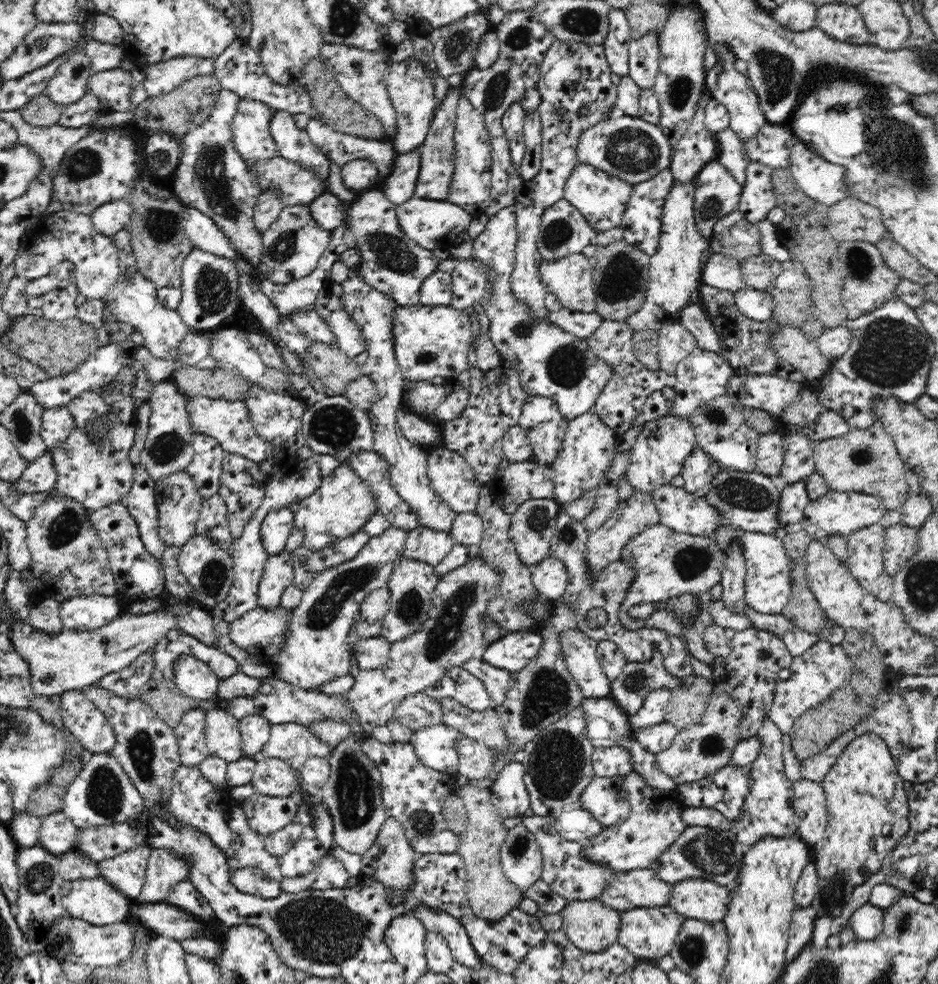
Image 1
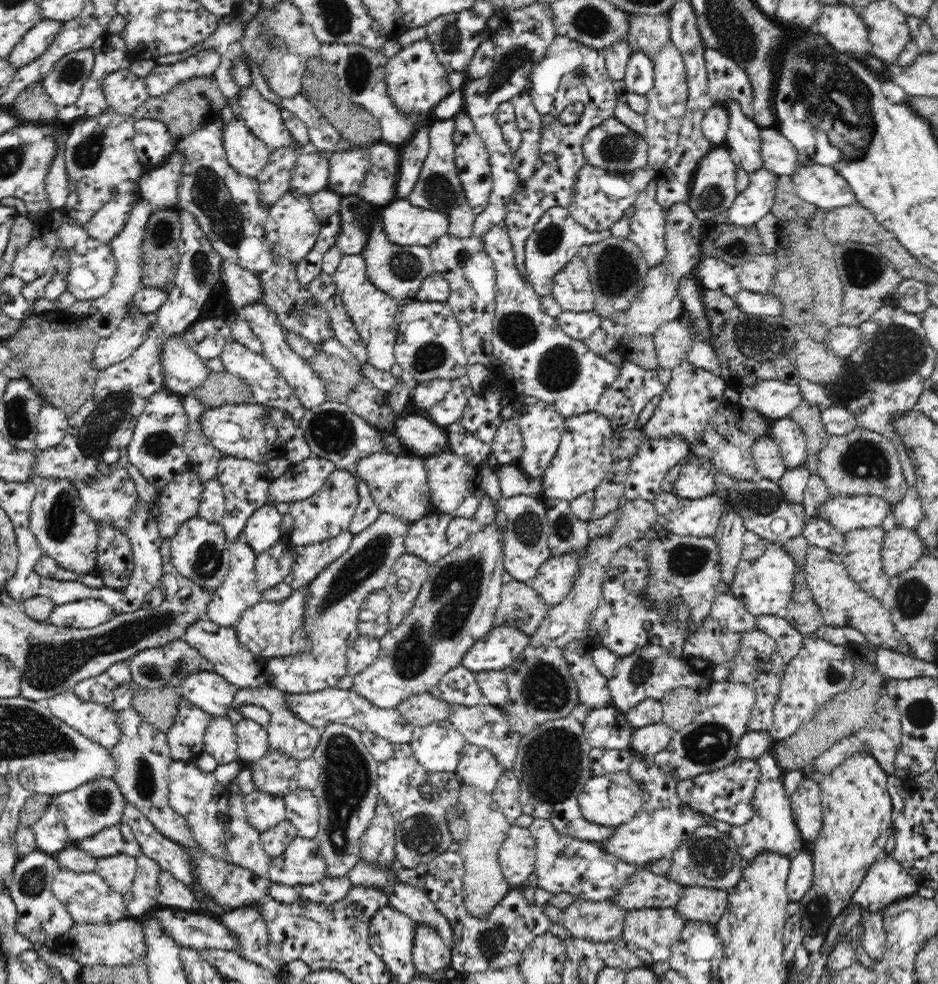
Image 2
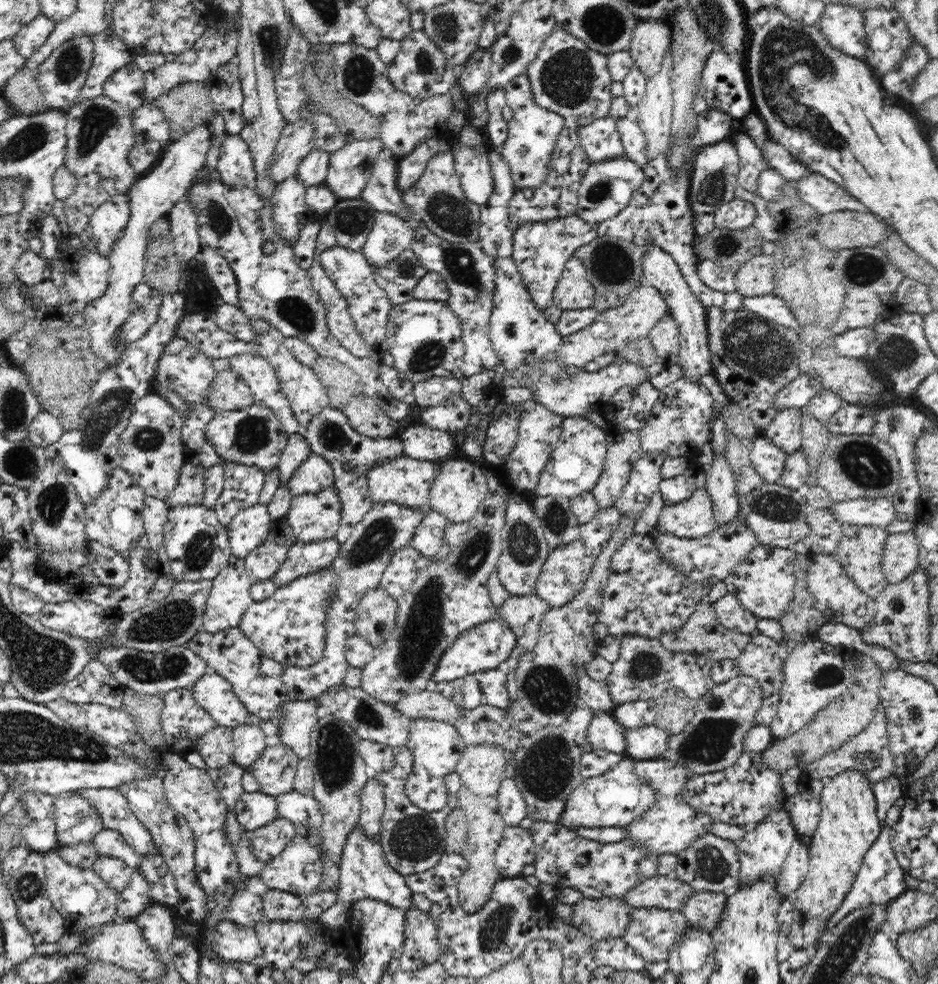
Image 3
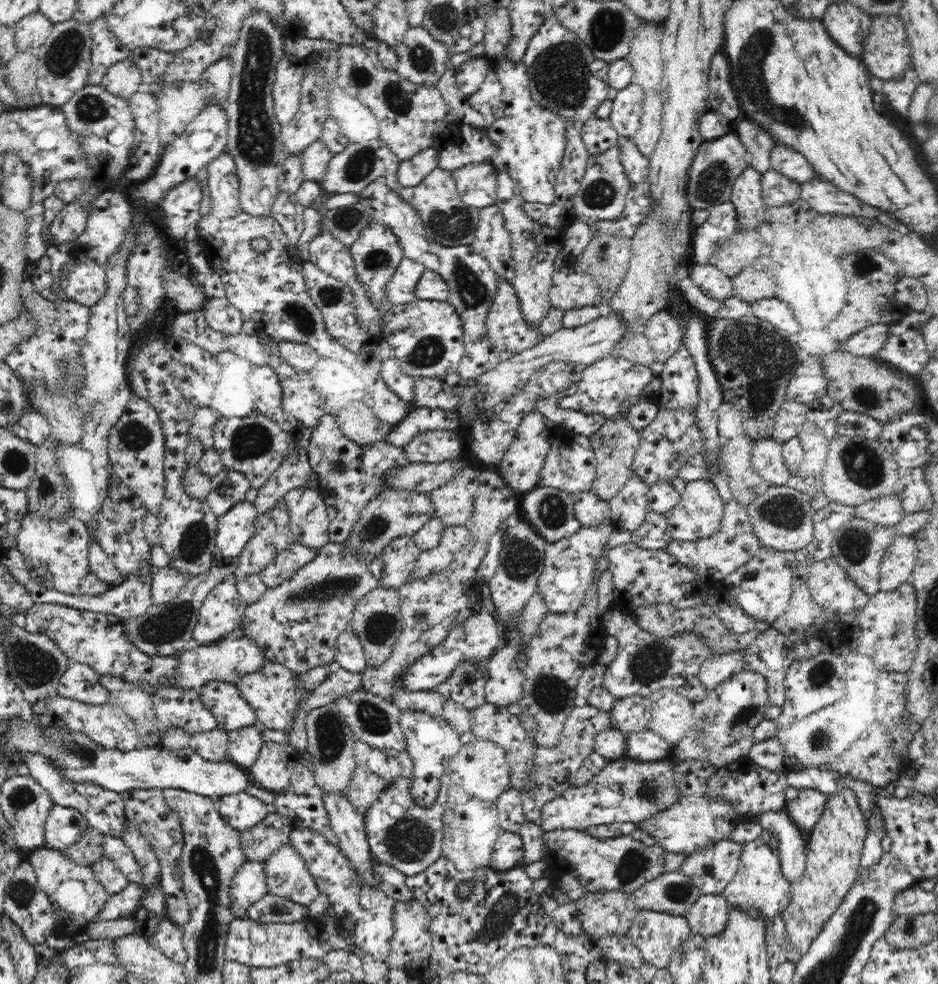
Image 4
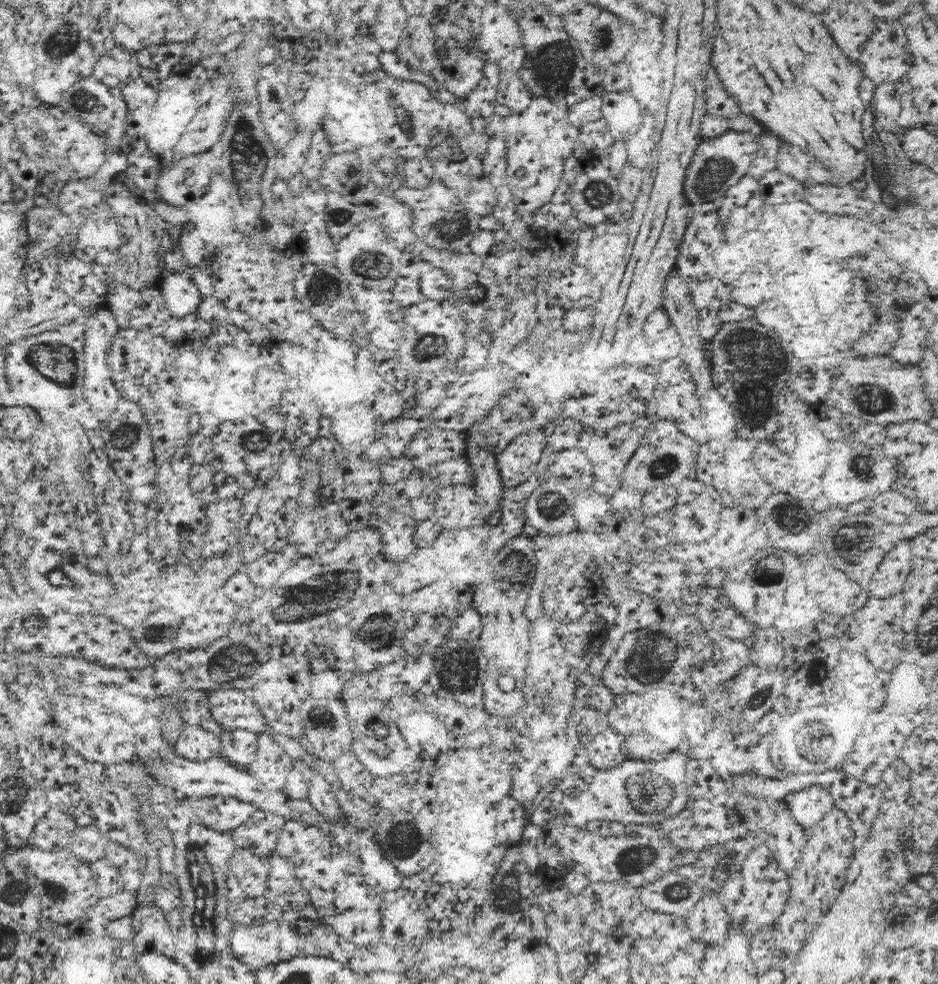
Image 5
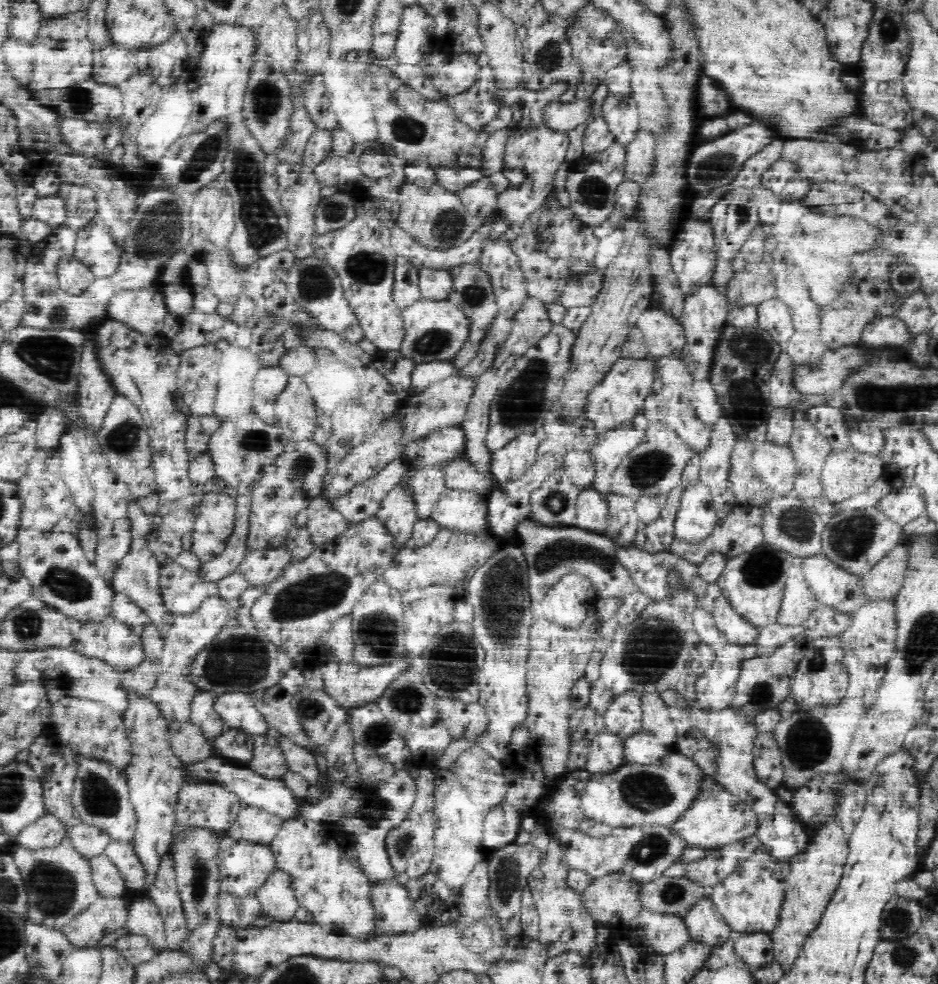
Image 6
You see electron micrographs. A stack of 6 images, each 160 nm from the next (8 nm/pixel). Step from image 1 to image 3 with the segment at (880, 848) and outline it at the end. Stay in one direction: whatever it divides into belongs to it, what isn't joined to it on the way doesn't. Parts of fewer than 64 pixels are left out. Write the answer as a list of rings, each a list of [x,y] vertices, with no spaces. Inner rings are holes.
[[[848,769],[836,777],[826,780],[821,791],[821,814],[818,828],[814,830],[809,846],[809,870],[808,876],[798,888],[788,895],[792,903],[793,920],[790,928],[790,943],[795,949],[806,949],[816,945],[821,937],[826,934],[828,922],[838,912],[843,900],[852,888],[854,880],[862,866],[863,859],[870,846],[878,839],[880,834],[880,822],[876,815],[876,800],[869,782],[862,772]]]

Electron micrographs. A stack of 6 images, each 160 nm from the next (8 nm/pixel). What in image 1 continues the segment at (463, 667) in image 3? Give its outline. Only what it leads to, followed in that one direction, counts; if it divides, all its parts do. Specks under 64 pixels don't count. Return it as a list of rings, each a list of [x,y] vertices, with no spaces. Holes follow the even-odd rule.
[[[537,630],[508,631],[502,638],[490,642],[480,659],[490,666],[518,673],[520,668],[538,654],[540,644],[542,639]]]

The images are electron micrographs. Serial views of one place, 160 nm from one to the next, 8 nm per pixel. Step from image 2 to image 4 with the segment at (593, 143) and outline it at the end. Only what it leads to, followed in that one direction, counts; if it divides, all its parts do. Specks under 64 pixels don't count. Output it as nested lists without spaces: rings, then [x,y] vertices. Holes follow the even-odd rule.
[[[590,117],[582,126],[581,137],[587,151],[592,154],[604,152],[608,148],[617,146],[621,141],[616,129],[608,119]]]

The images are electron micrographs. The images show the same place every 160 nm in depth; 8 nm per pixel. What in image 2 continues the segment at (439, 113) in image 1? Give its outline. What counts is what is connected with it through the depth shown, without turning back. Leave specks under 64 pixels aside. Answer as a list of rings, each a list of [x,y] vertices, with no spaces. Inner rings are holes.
[[[454,119],[439,120],[429,125],[429,153],[423,162],[420,176],[414,190],[406,196],[411,205],[422,209],[442,213],[448,217],[446,232],[456,238],[465,239],[473,235],[476,214],[473,213],[463,191],[461,180],[455,165]]]

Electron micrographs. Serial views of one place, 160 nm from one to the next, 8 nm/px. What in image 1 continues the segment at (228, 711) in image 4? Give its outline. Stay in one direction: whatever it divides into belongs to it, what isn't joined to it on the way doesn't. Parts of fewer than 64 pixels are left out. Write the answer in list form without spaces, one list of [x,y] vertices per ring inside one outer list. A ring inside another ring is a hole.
[[[183,656],[175,662],[174,681],[179,690],[196,700],[217,700],[221,678],[206,663]]]

